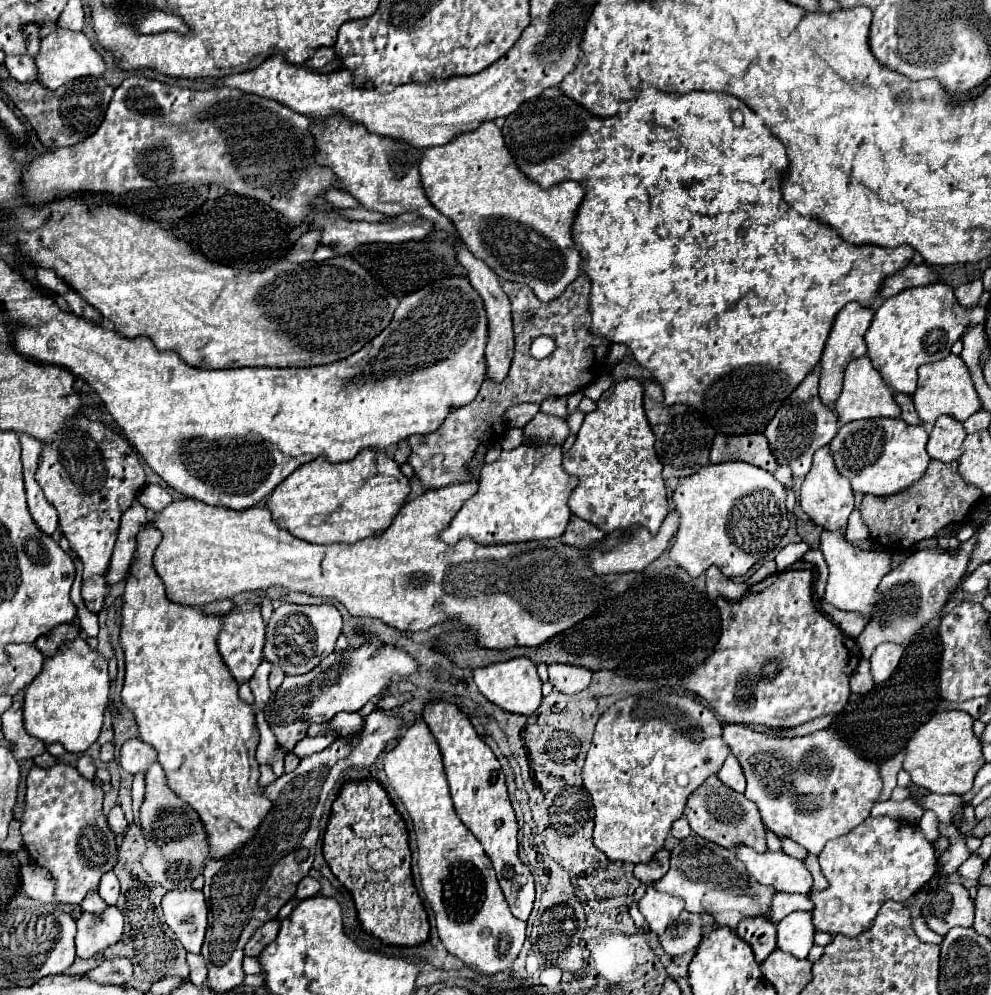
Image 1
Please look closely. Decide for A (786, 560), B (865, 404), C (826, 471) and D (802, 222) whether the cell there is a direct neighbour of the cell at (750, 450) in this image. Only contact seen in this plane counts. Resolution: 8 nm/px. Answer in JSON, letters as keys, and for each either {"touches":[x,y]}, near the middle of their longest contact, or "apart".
{"A":"apart","B":"apart","C":"apart","D":{"touches":[739,433]}}

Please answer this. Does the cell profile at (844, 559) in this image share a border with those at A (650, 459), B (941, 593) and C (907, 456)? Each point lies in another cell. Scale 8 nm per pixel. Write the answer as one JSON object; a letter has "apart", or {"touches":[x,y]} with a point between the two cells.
{"A":"apart","B":{"touches":[875,594]},"C":"apart"}

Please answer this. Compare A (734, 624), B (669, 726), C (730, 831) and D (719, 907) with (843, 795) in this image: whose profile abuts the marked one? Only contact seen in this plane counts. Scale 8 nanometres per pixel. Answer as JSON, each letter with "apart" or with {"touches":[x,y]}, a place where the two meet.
{"A":{"touches":[731,723]},"B":{"touches":[724,741]},"C":{"touches":[755,808]},"D":"apart"}

